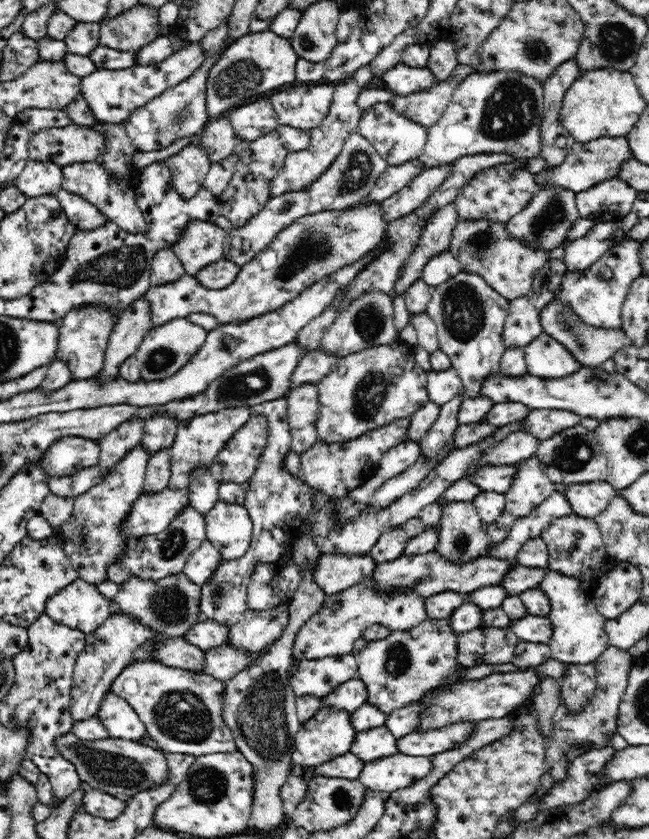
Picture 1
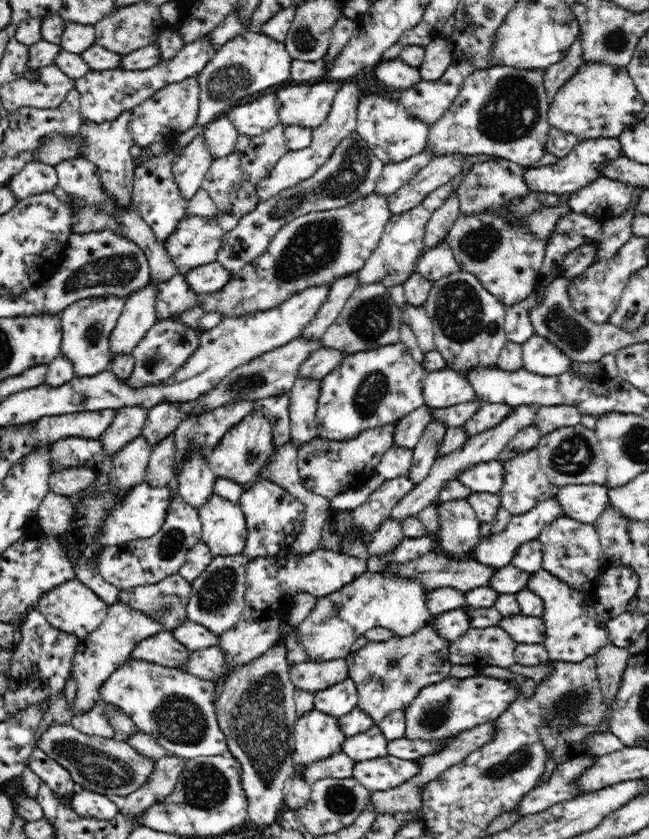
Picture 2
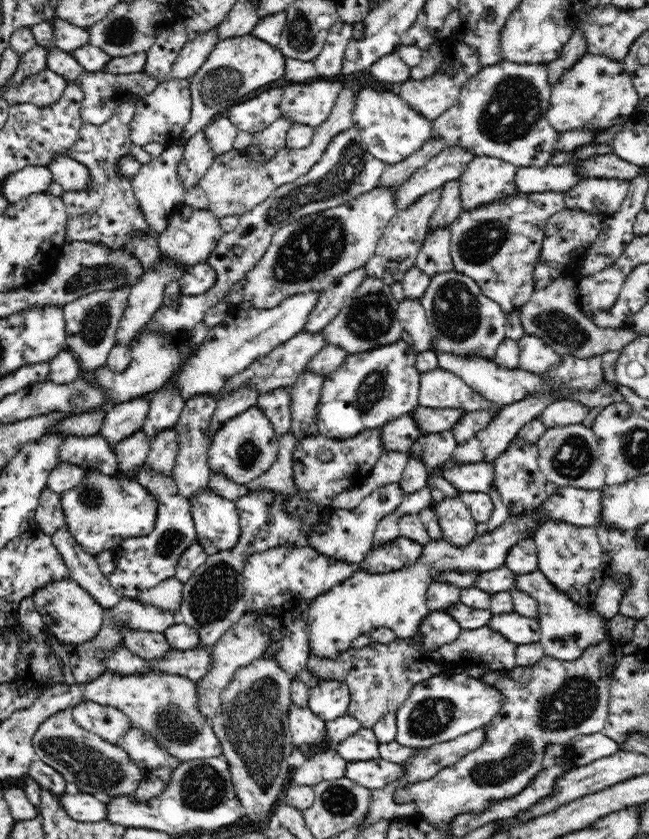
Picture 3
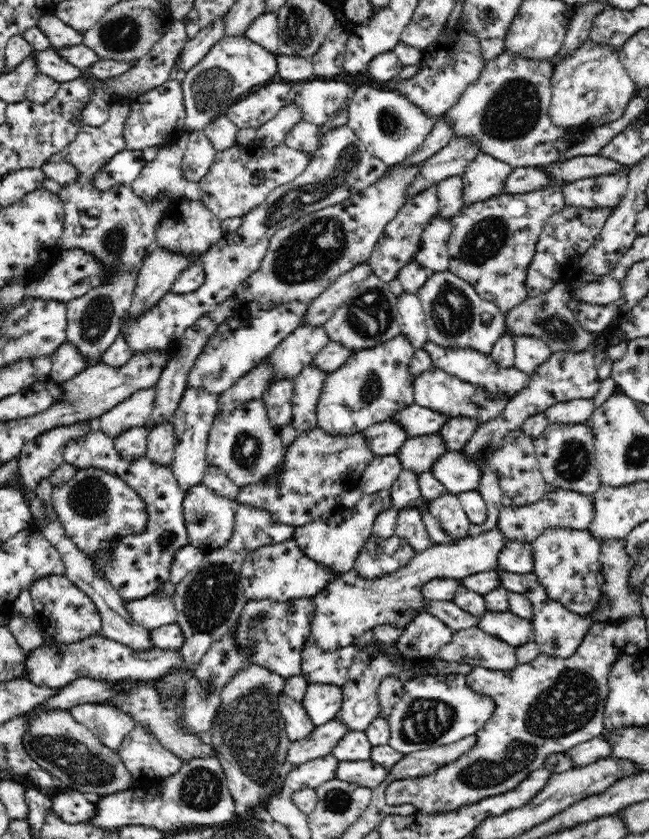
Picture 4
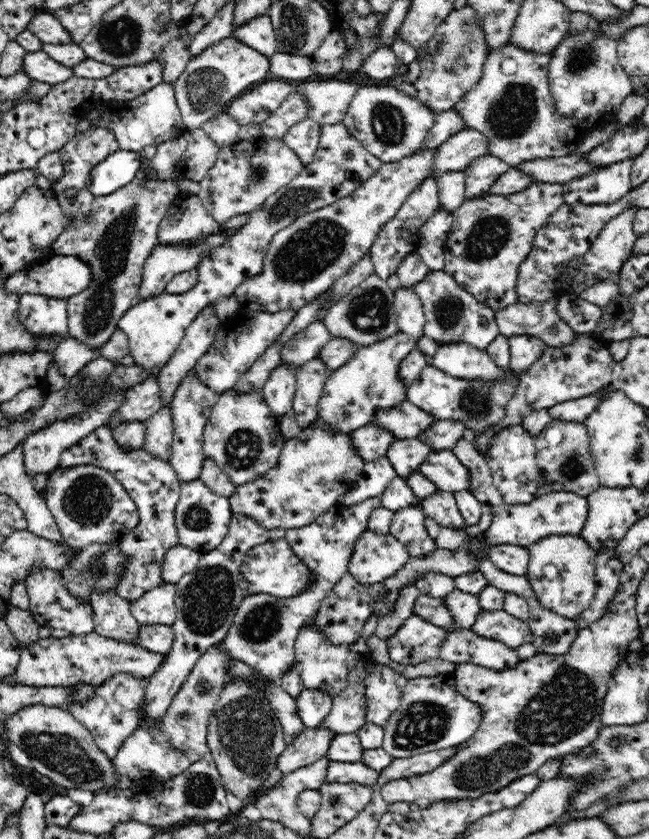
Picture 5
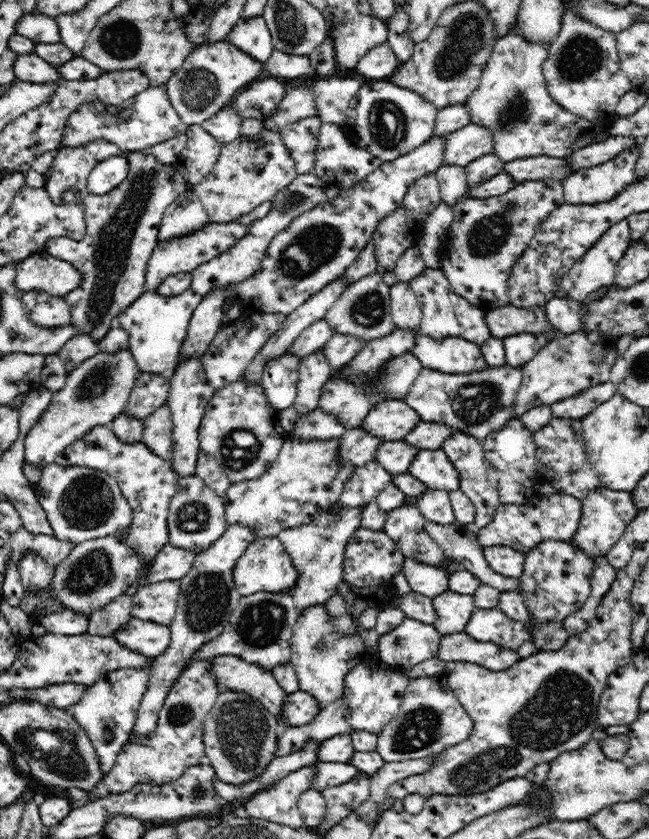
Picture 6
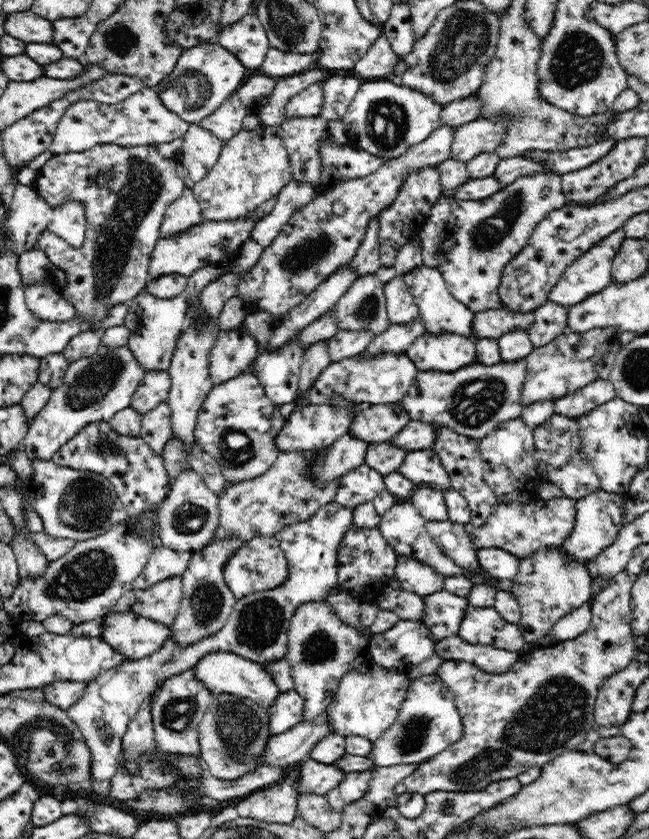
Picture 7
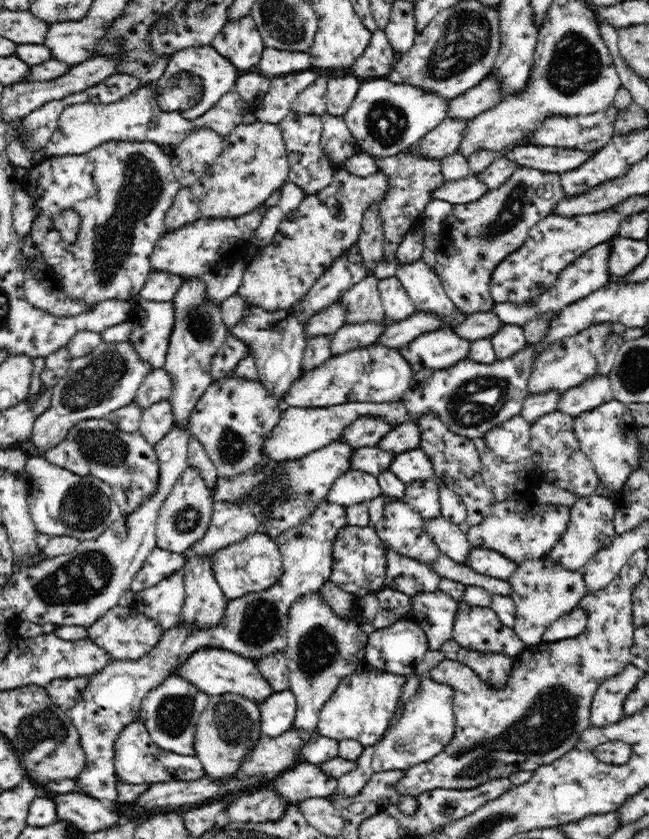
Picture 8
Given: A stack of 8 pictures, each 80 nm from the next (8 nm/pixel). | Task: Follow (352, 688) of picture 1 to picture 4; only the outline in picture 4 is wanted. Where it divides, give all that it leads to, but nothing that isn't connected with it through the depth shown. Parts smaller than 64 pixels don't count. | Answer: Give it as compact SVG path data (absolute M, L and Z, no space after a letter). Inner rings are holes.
M309 684L300 703L316 728L336 717L340 702L342 702L340 687L328 684Z

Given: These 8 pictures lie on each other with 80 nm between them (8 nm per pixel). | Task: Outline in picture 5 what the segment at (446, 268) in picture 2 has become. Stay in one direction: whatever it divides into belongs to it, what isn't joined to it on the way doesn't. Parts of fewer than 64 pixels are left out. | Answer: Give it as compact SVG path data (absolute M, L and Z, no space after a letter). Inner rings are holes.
M441 206L418 230L420 240L415 252L430 271L444 268L445 240L453 222L453 213Z

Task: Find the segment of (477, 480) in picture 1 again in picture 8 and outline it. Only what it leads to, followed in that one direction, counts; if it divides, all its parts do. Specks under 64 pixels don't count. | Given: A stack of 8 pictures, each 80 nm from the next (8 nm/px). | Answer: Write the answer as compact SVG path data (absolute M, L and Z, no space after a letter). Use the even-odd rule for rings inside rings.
M418 447L394 455L394 460L390 462L388 469L405 483L436 478L436 473L432 471L432 461Z

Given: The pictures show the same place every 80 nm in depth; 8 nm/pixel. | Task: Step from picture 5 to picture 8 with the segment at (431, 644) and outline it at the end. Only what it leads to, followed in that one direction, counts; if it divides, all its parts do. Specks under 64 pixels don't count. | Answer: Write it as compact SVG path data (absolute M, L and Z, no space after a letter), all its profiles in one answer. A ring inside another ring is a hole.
M400 619L386 628L374 629L368 636L365 647L365 664L380 671L406 677L414 674L428 650L428 639L420 626Z

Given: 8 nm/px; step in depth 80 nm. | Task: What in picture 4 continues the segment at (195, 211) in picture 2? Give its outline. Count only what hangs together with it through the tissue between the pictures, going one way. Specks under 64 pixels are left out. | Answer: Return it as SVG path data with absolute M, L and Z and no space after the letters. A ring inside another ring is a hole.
M185 131L172 145L160 147L152 162L145 162L140 176L132 182L131 188L146 200L156 198L160 192L169 194L172 202L201 200L198 183L186 182L181 172L182 158L188 146L189 136Z

